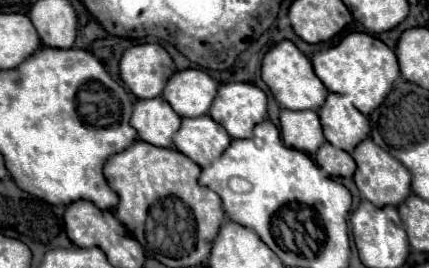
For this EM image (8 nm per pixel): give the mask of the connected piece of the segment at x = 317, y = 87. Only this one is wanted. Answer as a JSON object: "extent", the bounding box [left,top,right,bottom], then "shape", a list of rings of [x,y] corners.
{"extent":[262,41,328,111],"shape":[[[280,41],[266,53],[262,61],[262,81],[268,85],[280,107],[292,111],[300,111],[300,109],[316,111],[324,105],[324,99],[328,95],[324,83],[316,77],[310,59],[290,41]]]}

